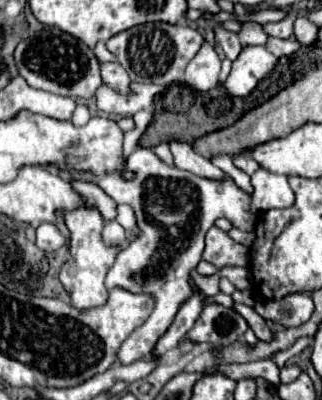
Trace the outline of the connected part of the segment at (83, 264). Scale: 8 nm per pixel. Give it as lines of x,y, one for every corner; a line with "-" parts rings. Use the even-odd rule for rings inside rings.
79,206
75,210
69,210
69,212
65,212
65,222
71,230
71,244
69,244
71,258
63,264
59,278
65,286
65,290
69,292
71,302
73,302
75,308
85,310
85,308
103,306
109,298
109,292
107,292
103,280
105,280
105,274
111,268
111,264
115,262
121,248
119,246
105,246
105,242
101,238
103,216
97,208

